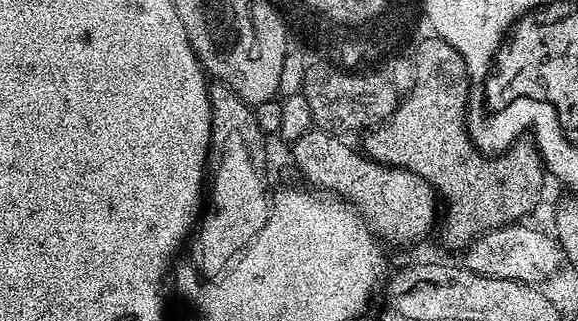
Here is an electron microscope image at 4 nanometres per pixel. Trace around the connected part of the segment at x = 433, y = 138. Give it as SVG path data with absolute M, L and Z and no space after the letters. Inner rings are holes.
M414 70L411 75L409 96L398 102L397 108L384 123L364 132L364 154L385 167L398 167L415 173L433 186L443 200L443 214L439 219L441 239L451 250L460 252L477 242L481 236L511 223L520 223L541 203L545 191L545 160L536 143L518 141L508 151L492 157L477 150L465 128L465 113L469 109L469 87L435 87L435 79L427 79L427 87L419 85L421 74Z

